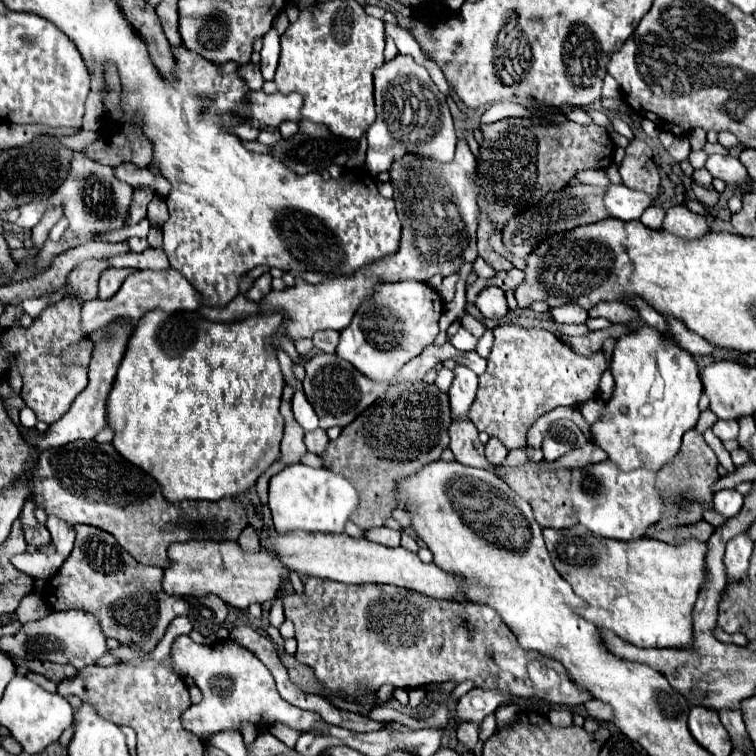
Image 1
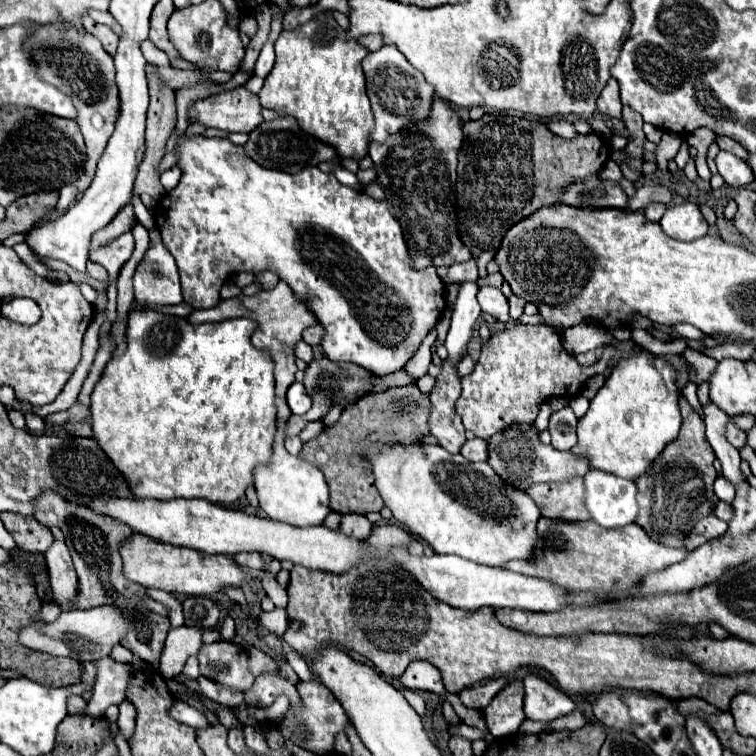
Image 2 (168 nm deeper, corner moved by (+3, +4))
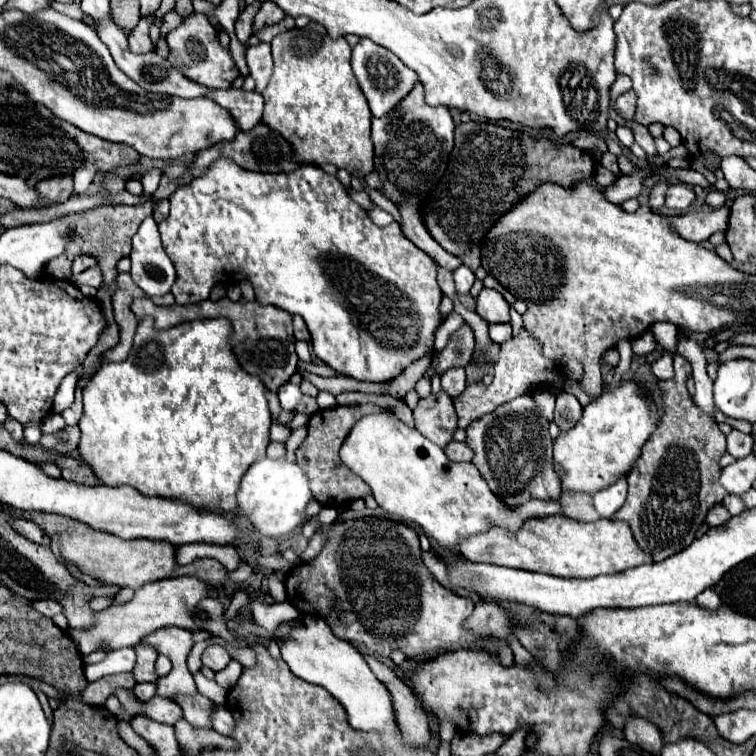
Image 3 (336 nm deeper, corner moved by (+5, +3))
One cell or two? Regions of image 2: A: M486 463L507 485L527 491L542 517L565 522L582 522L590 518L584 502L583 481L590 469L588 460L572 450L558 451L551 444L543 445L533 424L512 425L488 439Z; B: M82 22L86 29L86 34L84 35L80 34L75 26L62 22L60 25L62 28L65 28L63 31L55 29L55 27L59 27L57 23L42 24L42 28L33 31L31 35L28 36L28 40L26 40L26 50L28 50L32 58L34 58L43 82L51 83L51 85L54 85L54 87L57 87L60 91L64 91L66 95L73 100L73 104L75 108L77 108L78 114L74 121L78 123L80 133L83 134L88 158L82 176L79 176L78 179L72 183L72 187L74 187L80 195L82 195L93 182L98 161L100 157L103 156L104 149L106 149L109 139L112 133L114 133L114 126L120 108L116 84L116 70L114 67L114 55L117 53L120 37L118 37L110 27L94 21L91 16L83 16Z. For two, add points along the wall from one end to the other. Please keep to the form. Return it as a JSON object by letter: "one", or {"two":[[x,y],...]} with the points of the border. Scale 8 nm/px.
{"A":{"two":[[582,478],[574,475],[564,480],[533,483],[527,490]]},"B":{"two":[[86,32],[88,31],[92,34],[113,56]]}}

